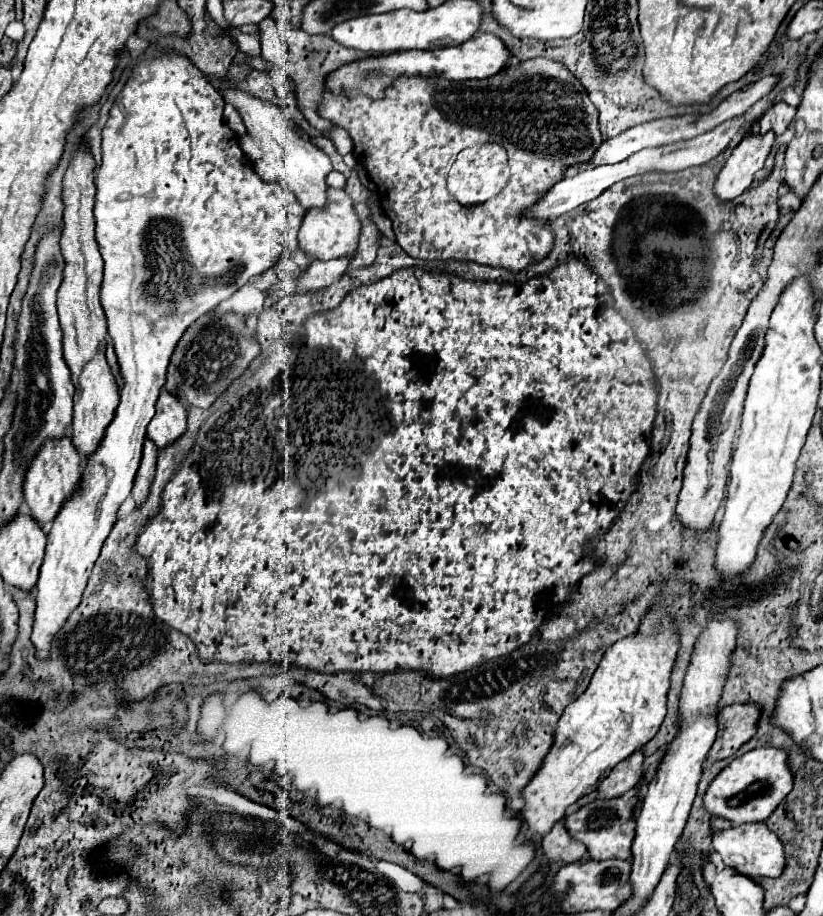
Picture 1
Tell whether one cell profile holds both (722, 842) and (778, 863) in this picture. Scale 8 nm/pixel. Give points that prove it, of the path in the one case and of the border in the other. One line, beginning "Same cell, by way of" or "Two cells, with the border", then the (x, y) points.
Same cell, by way of (765, 848)

